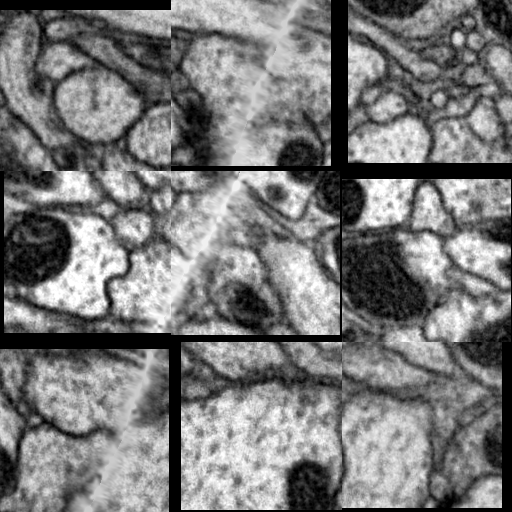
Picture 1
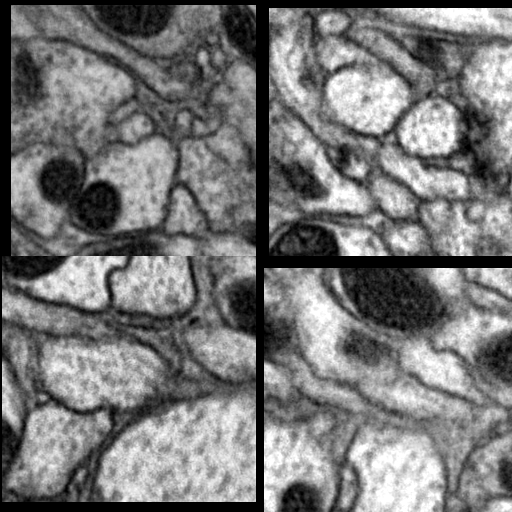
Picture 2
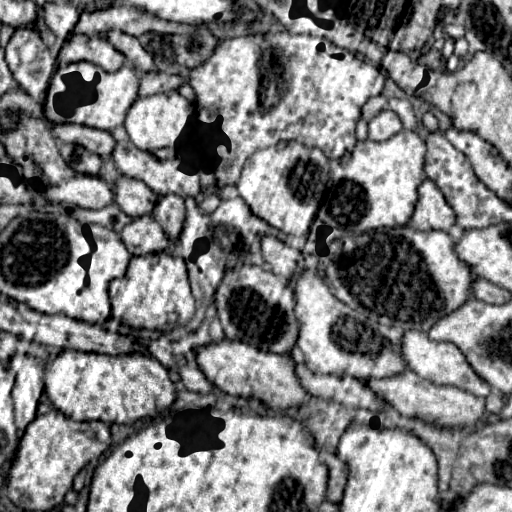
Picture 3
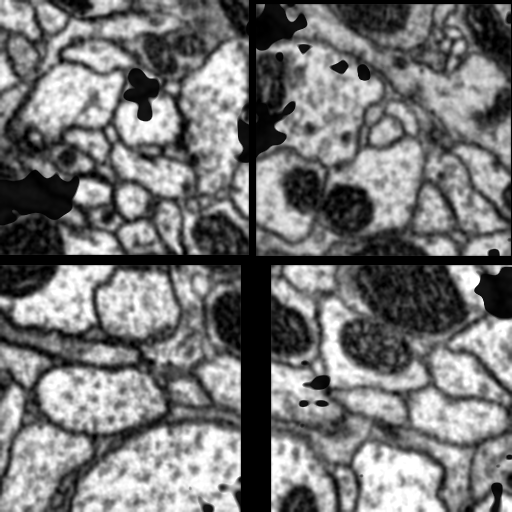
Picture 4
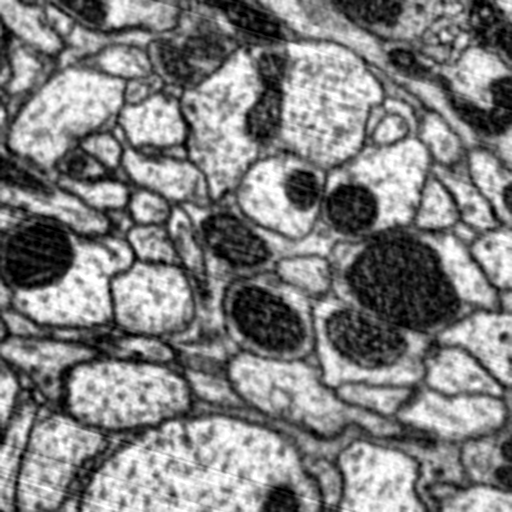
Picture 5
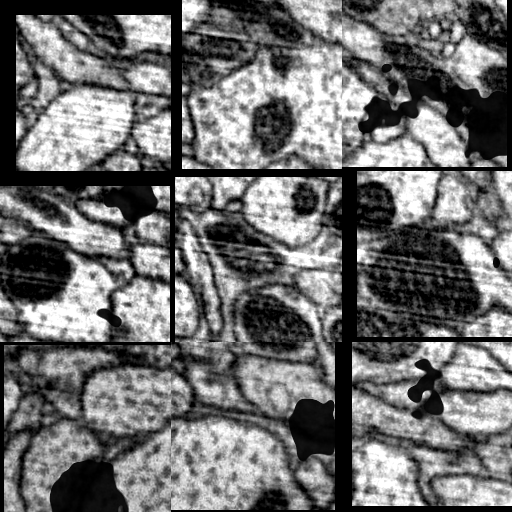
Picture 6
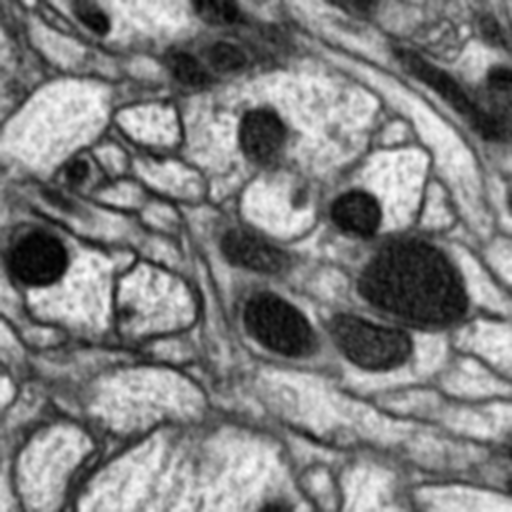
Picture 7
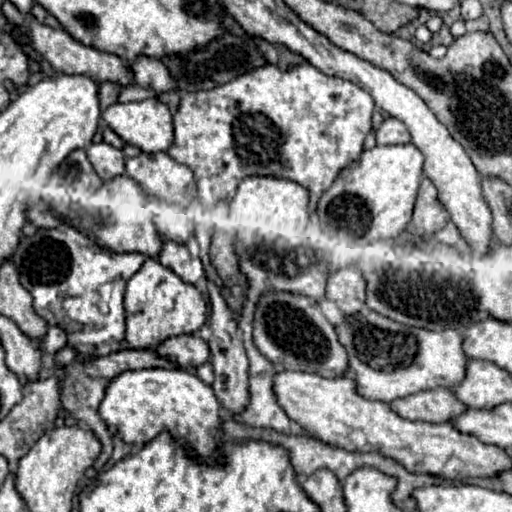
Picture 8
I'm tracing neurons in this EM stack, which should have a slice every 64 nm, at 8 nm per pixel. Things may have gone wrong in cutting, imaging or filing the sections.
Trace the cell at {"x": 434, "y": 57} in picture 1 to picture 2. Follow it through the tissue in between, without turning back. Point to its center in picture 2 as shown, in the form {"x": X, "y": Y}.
{"x": 187, "y": 71}

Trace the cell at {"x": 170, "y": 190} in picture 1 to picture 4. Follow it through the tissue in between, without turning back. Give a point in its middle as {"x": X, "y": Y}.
{"x": 167, "y": 218}

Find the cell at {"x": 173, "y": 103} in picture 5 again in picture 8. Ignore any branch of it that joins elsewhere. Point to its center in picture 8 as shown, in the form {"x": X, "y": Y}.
{"x": 147, "y": 124}

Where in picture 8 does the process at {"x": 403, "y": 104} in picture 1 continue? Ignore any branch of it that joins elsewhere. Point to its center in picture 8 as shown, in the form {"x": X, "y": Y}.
{"x": 392, "y": 132}

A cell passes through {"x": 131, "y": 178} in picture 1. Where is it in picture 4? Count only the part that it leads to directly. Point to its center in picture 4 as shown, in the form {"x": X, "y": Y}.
{"x": 132, "y": 200}

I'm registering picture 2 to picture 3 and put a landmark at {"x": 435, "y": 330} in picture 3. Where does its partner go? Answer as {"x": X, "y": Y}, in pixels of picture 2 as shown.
{"x": 442, "y": 341}

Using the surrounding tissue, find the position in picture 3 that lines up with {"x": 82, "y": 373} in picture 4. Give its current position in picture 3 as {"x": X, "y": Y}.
{"x": 97, "y": 365}

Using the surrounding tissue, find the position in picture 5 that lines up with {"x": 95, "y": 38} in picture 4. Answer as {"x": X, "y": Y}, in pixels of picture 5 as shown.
{"x": 103, "y": 40}

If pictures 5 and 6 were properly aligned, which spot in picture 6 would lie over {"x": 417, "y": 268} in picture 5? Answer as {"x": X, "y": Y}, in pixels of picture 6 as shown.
{"x": 432, "y": 264}

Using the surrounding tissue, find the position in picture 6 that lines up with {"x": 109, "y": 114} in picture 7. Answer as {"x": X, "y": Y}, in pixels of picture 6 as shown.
{"x": 125, "y": 129}

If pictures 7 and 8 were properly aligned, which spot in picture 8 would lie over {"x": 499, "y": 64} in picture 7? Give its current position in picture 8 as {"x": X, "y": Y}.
{"x": 491, "y": 62}

